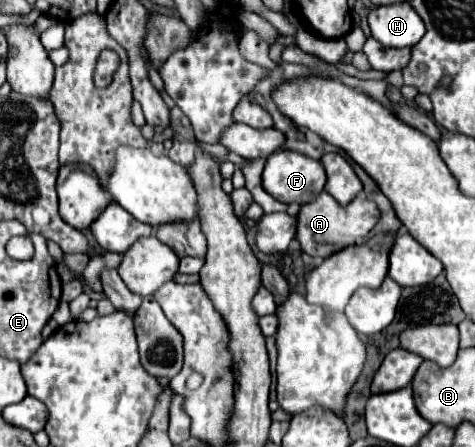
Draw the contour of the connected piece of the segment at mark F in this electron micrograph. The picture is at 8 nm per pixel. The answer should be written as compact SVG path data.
M280 149L280 151L276 151L268 157L268 163L266 163L264 173L262 173L262 185L280 203L286 203L286 205L288 203L300 203L300 205L304 205L304 203L314 201L324 191L326 173L324 173L324 167L322 167L320 161L310 159L310 157L296 153L296 151Z

